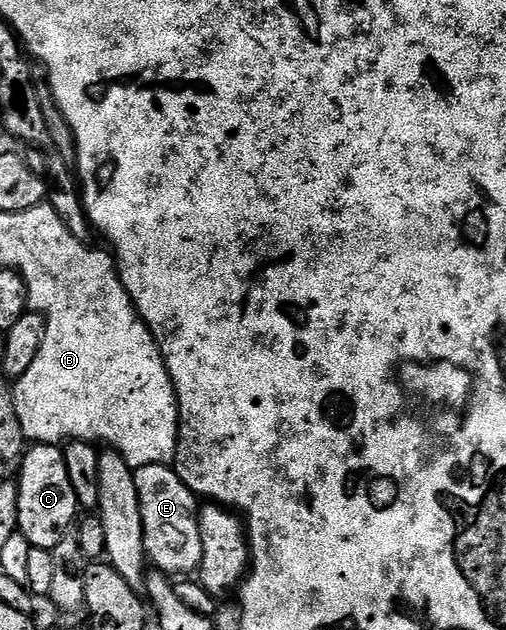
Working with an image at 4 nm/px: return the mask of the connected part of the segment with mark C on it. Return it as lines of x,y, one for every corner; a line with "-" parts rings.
56,444
29,445
22,455
20,464
16,525
19,533
26,536
31,546
52,550
70,533
78,518
76,497
70,484
70,472
66,472
63,449

